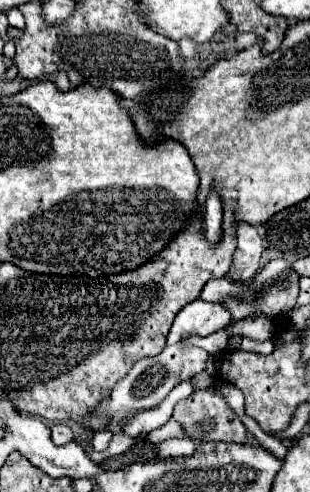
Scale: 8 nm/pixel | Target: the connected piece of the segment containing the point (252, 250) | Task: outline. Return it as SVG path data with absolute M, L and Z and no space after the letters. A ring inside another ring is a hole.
M234 221L234 229L236 229L236 251L228 277L234 281L246 281L254 277L256 271L260 269L260 255L264 247L254 225Z

